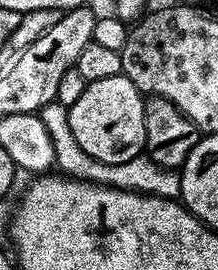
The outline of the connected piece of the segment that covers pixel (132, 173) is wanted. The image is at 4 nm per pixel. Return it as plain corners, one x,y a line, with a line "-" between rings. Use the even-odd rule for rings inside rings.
56,99
51,105
46,105
40,116
48,135
52,137
55,166
65,176
74,177
77,181
90,181
94,185
111,185
113,189
127,189
133,193
153,193
155,197
178,199
182,196
182,174
176,169
165,169
157,165
149,155
133,157
128,163
100,163
76,143
76,135
72,135
70,126
70,111

